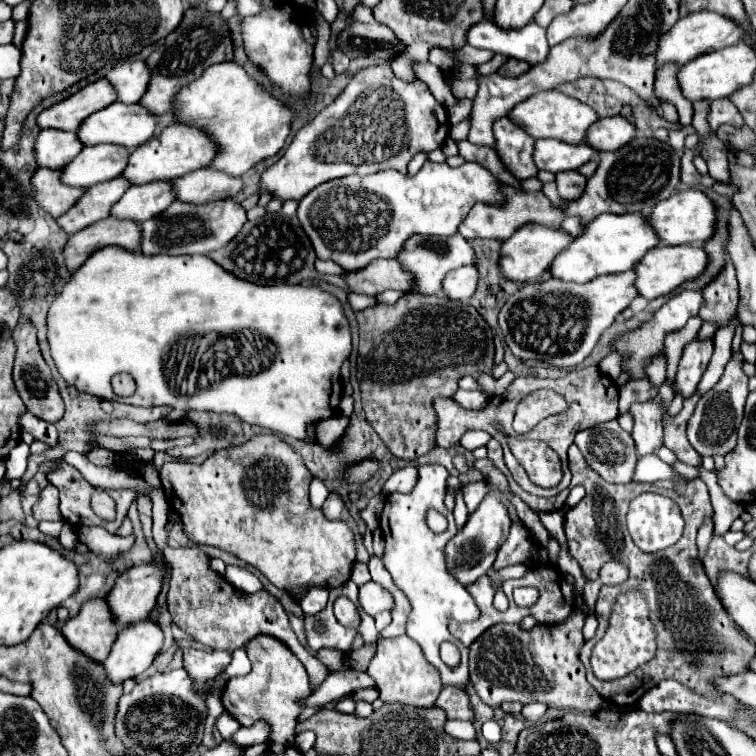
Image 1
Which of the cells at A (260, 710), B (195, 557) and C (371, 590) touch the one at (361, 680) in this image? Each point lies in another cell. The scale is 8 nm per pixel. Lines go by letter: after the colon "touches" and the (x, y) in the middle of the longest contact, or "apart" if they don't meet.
A: touches (305, 698)
B: touches (323, 682)
C: apart

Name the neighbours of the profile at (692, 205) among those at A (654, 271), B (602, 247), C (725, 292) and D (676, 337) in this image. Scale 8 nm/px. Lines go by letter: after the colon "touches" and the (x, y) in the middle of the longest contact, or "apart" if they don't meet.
A: touches (681, 244)
B: touches (653, 228)
C: apart
D: apart

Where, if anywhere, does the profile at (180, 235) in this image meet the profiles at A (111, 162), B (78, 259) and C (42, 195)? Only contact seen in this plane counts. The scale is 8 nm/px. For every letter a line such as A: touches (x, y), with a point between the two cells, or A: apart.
A: apart
B: touches (140, 238)
C: apart

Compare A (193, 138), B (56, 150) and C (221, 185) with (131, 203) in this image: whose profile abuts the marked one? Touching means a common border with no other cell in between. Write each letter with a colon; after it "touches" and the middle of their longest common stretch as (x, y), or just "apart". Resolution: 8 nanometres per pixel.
A: touches (154, 181)
B: apart
C: touches (173, 191)

